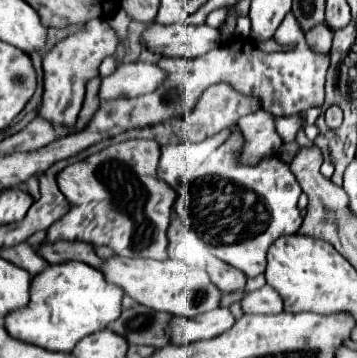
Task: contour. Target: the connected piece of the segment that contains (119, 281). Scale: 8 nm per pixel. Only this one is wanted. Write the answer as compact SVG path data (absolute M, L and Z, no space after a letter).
M112 256L110 260L106 260L102 274L106 276L108 282L120 286L124 294L132 296L138 304L144 304L158 312L170 312L184 318L196 318L198 314L220 308L222 292L216 290L208 274L196 268L190 268L178 260L158 262L158 260L144 260L144 258Z

